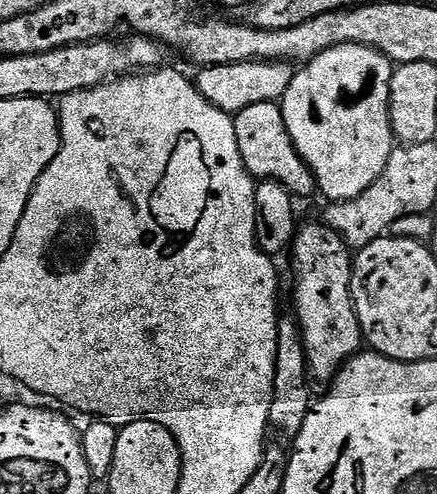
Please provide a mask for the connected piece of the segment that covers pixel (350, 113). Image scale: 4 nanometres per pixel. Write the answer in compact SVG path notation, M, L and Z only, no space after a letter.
M343 42L319 52L302 66L305 67L294 73L287 92L279 100L287 132L299 156L313 171L317 190L325 193L329 202L351 200L375 184L395 149L395 135L389 115L389 85L395 69L394 63L374 46Z

